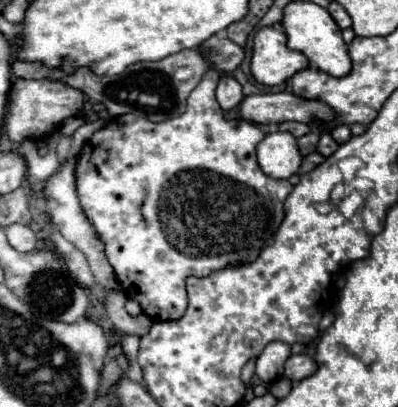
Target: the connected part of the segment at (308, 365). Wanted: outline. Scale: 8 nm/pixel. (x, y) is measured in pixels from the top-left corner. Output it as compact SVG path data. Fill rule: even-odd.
M301 353L301 355L291 355L291 357L287 359L283 375L285 375L287 379L291 379L293 383L297 383L297 381L313 375L315 371L317 371L315 359L309 357L309 355L305 355L305 353Z

